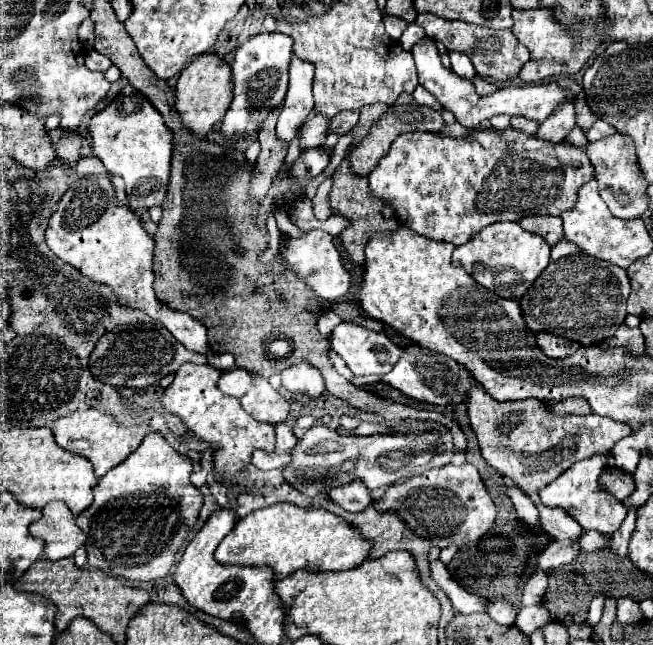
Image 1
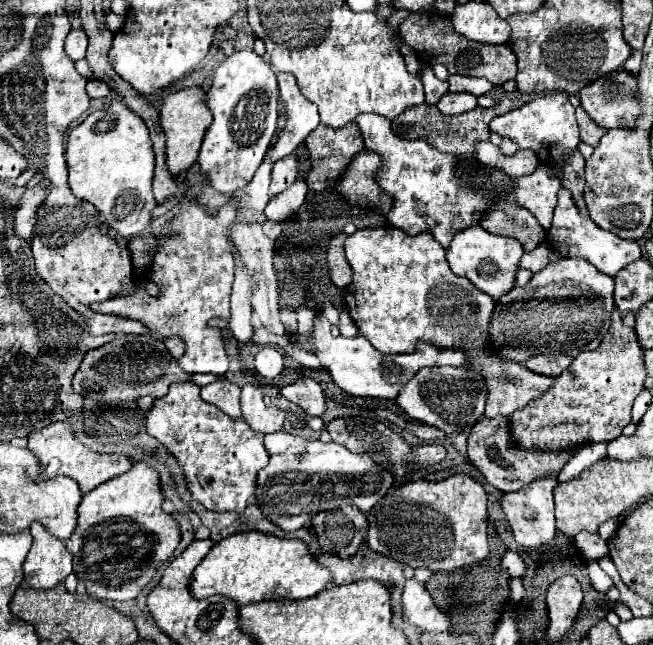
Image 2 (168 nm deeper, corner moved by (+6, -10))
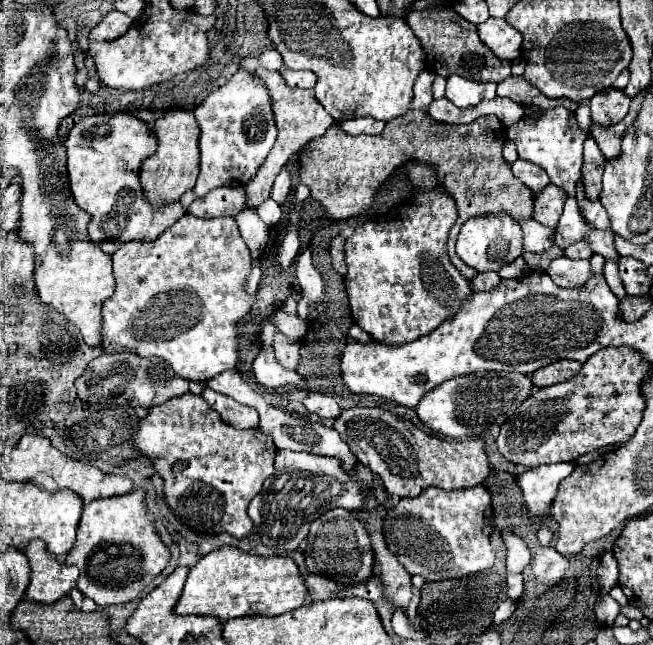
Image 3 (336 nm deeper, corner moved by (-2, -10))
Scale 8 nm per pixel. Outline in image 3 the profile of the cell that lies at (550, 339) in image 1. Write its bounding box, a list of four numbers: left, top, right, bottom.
[532,360,582,388]

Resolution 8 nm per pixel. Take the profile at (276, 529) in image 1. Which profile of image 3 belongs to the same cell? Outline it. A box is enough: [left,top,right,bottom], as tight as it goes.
[176,546,308,622]

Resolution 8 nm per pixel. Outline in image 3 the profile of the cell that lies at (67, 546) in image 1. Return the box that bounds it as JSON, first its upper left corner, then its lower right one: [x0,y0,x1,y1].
[24,538,80,604]

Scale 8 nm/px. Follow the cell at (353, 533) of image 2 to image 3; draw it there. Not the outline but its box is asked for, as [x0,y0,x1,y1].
[304,508,374,584]

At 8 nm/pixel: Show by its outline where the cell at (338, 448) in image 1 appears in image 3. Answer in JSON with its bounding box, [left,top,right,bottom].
[248,450,380,554]

